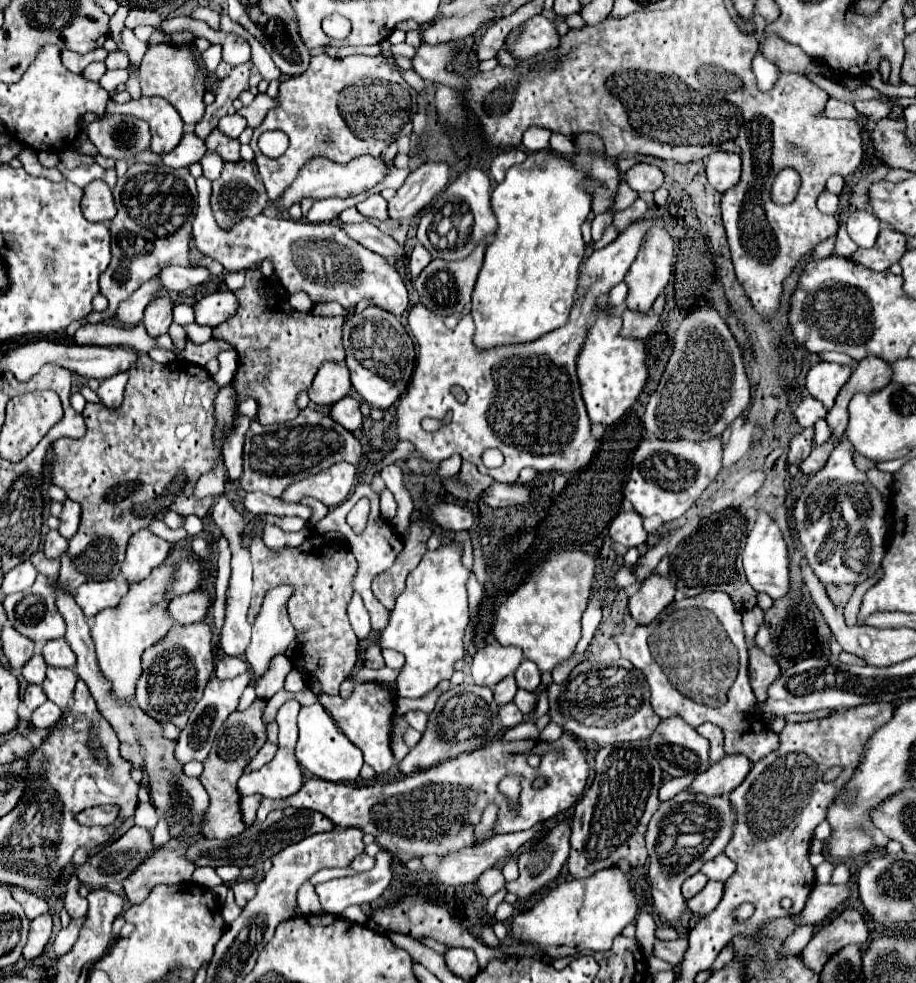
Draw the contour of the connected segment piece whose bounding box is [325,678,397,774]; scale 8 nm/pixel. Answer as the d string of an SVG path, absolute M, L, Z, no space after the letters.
M353 680L353 692L349 698L343 696L325 696L325 710L331 714L339 730L363 752L365 762L377 772L387 772L395 760L391 752L391 728L393 728L393 714L395 714L395 702L397 696L391 688L381 686L377 682L367 680Z

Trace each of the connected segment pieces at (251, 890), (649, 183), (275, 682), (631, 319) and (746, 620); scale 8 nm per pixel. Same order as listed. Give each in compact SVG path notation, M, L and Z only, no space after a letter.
M239 880L235 882L233 886L233 892L235 892L235 902L239 908L245 908L245 904L255 896L257 892L257 886L251 882L251 880Z
M639 162L635 164L631 170L627 170L625 174L625 182L635 190L635 192L655 192L661 184L663 184L663 172L653 166L653 164L645 164Z
M285 654L275 656L275 660L271 662L271 668L267 668L267 672L255 682L257 696L263 700L269 700L273 694L283 690L283 680L289 674L289 666L291 666L291 660Z
M623 310L623 328L621 334L623 336L633 336L633 338L647 338L653 330L653 326L657 324L657 314L647 312L647 314L639 314L639 312L631 312L631 310Z
M755 606L753 610L743 612L743 630L745 630L747 640L755 638L755 632L761 624L763 624L763 610L759 606Z

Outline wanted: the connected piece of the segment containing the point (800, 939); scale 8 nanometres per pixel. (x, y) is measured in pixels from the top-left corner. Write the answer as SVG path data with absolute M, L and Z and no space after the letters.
M797 928L795 934L785 940L785 946L783 946L785 952L789 952L789 954L801 952L801 948L811 940L813 932L815 932L815 928Z

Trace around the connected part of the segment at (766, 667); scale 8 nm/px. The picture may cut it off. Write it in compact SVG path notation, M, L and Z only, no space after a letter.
M757 644L749 646L749 680L759 702L767 698L767 686L779 676L779 666L773 656L763 652Z

